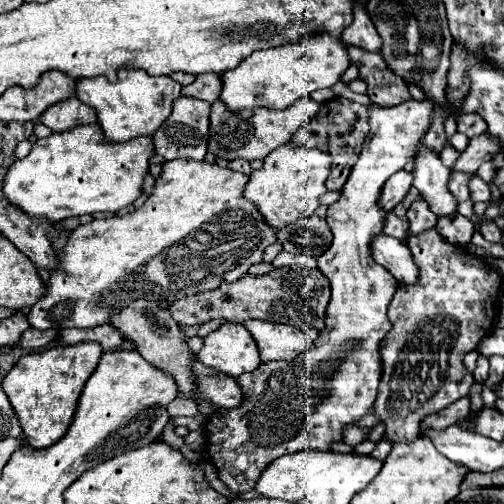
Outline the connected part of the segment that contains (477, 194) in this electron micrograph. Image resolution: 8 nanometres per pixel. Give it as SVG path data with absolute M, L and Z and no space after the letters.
M479 176L471 178L471 200L473 202L489 202L491 200L491 188L487 182L483 182Z

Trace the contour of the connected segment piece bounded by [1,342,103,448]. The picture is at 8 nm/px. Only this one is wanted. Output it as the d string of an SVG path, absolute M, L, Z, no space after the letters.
M95 342L55 346L45 352L23 356L11 368L1 386L19 418L27 444L35 448L47 448L63 438L63 432L67 432L71 426L71 416L75 414L83 386L97 368L101 354L103 350Z

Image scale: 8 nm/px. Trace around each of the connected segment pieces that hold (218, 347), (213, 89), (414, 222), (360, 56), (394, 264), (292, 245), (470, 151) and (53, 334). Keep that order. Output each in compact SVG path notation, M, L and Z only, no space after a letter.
M223 324L205 338L199 362L229 376L241 376L261 364L257 344L243 324Z
M197 74L195 82L187 88L183 88L183 94L189 94L193 98L205 100L205 102L215 102L221 92L221 76L219 74Z
M419 196L407 210L407 220L411 224L409 228L409 236L417 236L419 232L425 232L425 230L431 230L435 228L435 220L437 216L429 210L427 202Z
M349 46L349 56L351 56L351 62L357 60L359 78L367 84L367 96L371 98L373 104L391 108L411 98L407 84L403 82L401 76L395 76L395 72L391 72L383 56L365 52L355 46Z
M377 236L371 244L373 258L383 268L387 268L399 284L415 284L419 278L419 268L413 262L413 256L405 242L399 242L391 236Z
M319 206L309 218L303 218L277 232L277 240L291 254L309 254L319 258L331 244L331 230L325 222L327 206Z
M483 134L483 136L475 136L471 138L467 150L459 156L459 160L455 162L453 172L467 172L467 174L475 174L477 168L491 160L495 154L503 152L503 148L499 148L499 144L495 144L495 140L491 140L491 136Z
M29 328L23 332L19 344L23 348L45 348L47 344L51 344L55 338L57 338L59 330L35 330L35 328Z

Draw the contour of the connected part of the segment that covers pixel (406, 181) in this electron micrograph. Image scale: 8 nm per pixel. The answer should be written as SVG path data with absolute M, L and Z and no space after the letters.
M407 170L395 172L395 174L387 180L387 184L383 186L383 192L381 192L381 198L379 198L381 208L387 210L387 212L391 212L391 210L407 196L407 192L409 192L411 186L413 186L413 176L411 176L411 172L407 172Z

